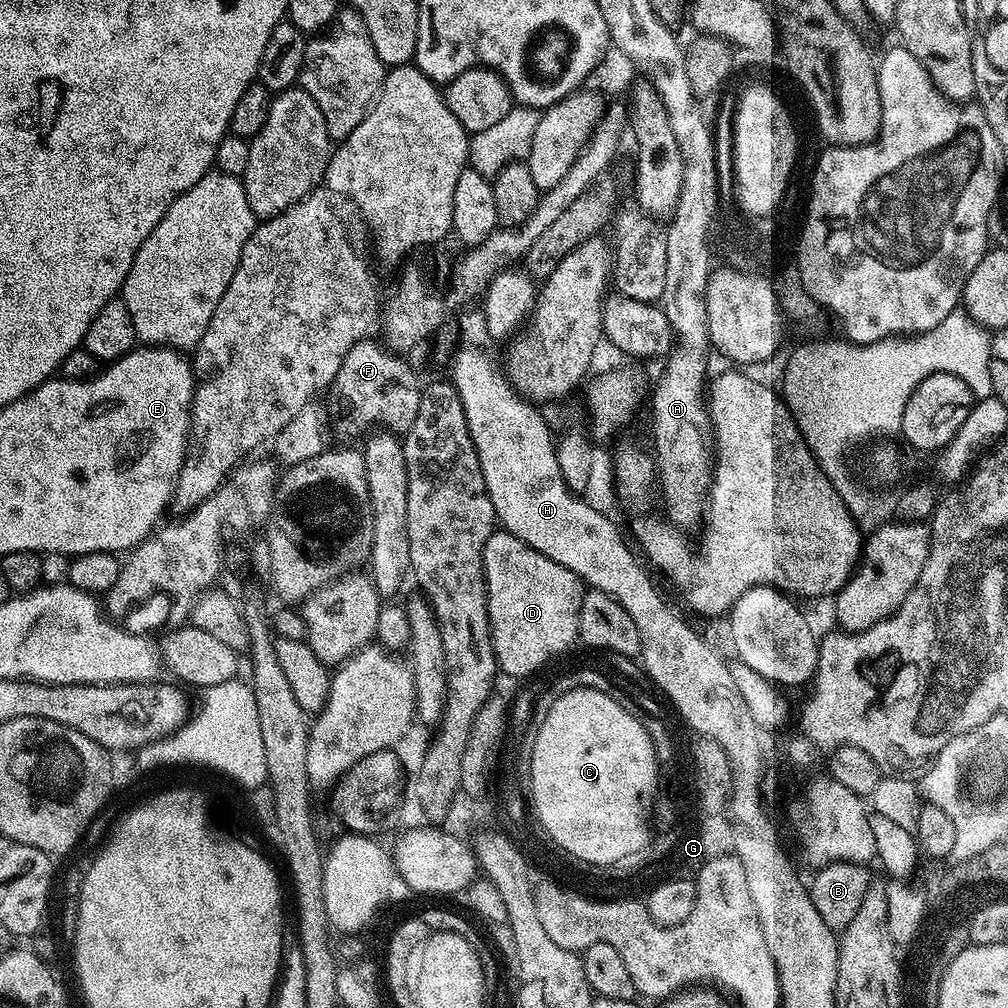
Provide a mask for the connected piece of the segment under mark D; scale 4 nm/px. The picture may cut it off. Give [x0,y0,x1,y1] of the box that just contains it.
[484,530,586,675]

